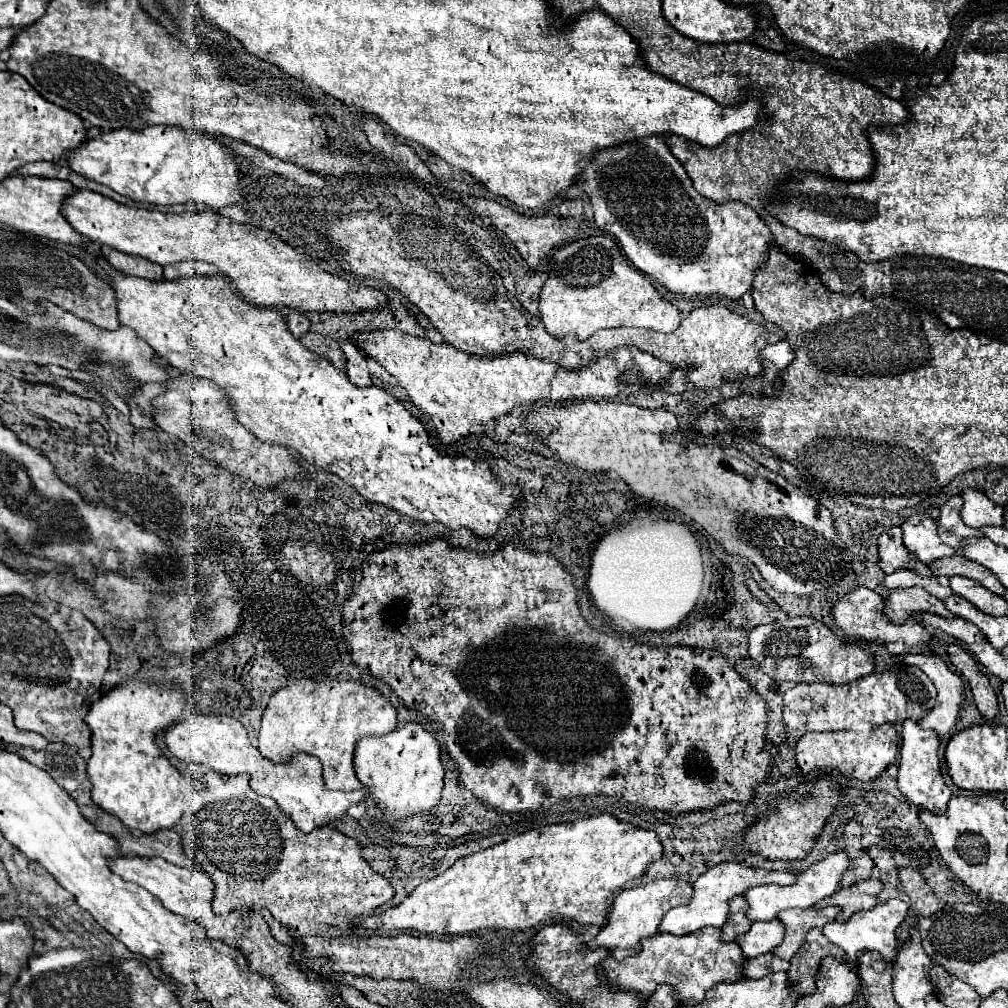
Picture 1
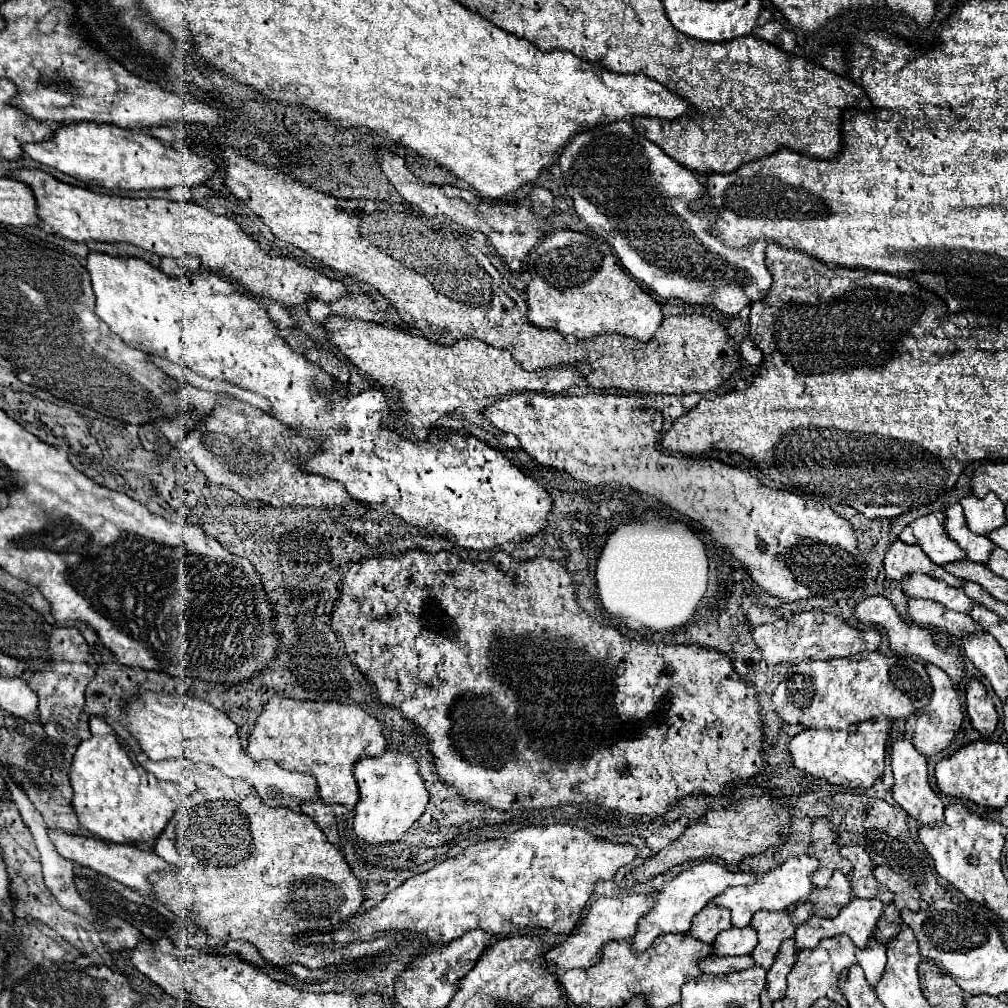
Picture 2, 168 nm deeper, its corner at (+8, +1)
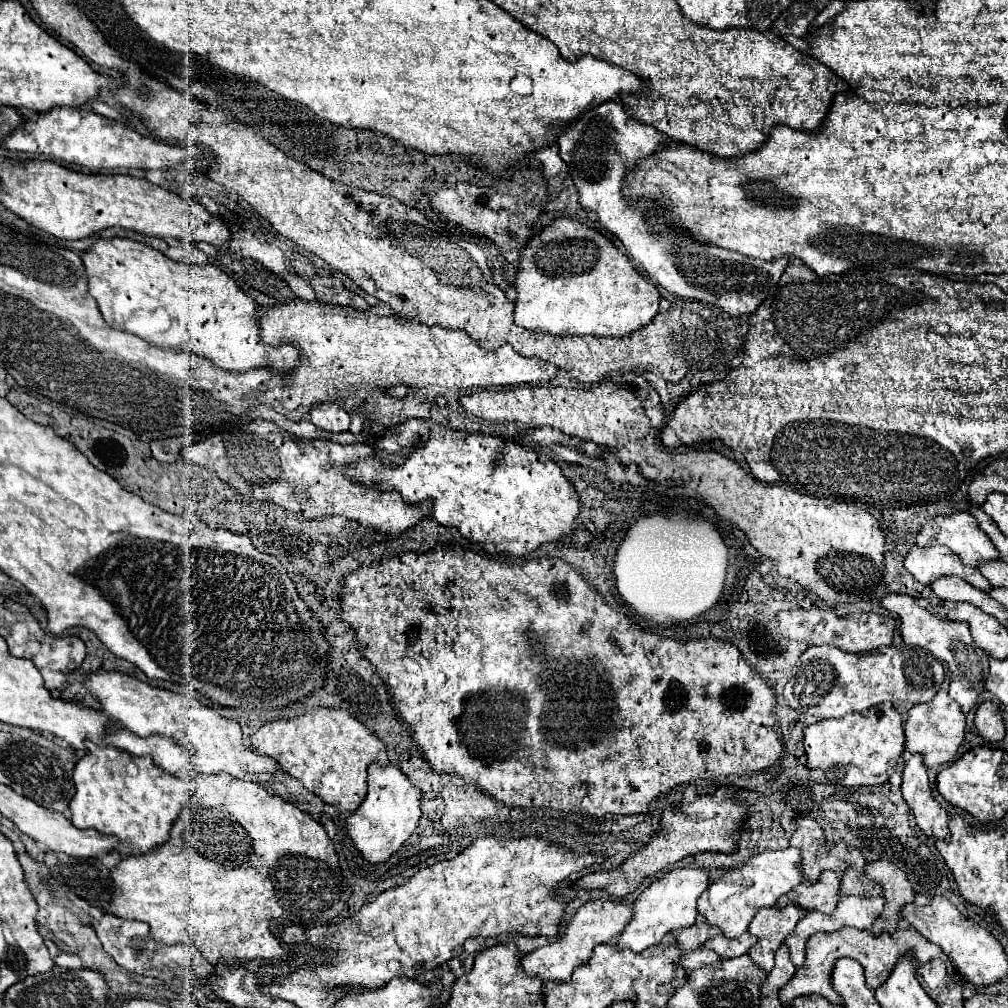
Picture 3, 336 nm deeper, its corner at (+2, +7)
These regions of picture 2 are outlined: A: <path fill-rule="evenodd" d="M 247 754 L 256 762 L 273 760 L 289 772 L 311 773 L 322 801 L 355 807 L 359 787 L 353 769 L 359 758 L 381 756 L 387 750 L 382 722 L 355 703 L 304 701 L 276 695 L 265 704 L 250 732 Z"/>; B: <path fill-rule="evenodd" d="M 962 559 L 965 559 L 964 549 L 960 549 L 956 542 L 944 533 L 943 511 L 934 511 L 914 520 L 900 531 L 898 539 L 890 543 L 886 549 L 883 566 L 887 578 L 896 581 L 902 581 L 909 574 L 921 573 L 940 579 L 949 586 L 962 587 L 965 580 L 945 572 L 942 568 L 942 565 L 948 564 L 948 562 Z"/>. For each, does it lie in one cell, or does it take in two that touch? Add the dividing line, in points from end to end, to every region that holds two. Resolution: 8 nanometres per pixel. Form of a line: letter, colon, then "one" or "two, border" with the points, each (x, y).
A: one
B: two, border (898, 539), (908, 544), (917, 545), (933, 561), (941, 566)

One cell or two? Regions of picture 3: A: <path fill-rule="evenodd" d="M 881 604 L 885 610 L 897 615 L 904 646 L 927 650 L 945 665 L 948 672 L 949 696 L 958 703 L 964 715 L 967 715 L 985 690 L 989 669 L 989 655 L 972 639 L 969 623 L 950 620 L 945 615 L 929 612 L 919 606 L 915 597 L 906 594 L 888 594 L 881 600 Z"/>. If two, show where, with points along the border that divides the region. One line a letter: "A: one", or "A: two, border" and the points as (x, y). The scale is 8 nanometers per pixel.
A: one

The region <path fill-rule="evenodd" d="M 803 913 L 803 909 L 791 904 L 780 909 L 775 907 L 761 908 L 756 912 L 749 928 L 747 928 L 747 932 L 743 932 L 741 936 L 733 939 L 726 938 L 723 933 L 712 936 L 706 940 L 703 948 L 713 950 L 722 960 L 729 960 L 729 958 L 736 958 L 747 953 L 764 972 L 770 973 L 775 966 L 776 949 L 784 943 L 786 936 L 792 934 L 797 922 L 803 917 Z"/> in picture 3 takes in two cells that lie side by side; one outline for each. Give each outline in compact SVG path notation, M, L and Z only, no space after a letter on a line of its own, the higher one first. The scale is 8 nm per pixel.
M791 904L780 909L761 908L756 912L747 932L755 936L757 943L747 954L764 972L770 973L775 966L776 949L792 934L803 913L803 909Z
M743 932L738 938L726 938L725 935L718 934L706 940L703 948L709 948L718 954L722 960L743 956L750 951L757 943L755 936L748 932Z

